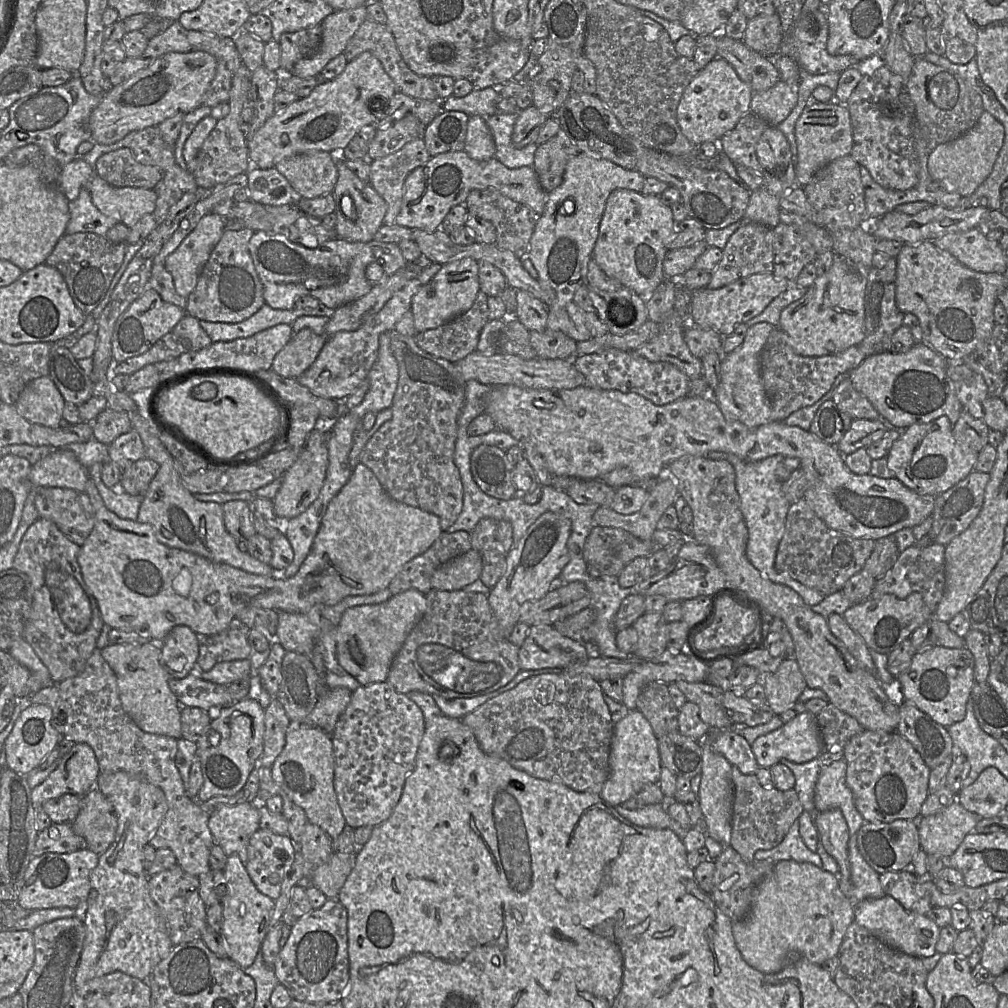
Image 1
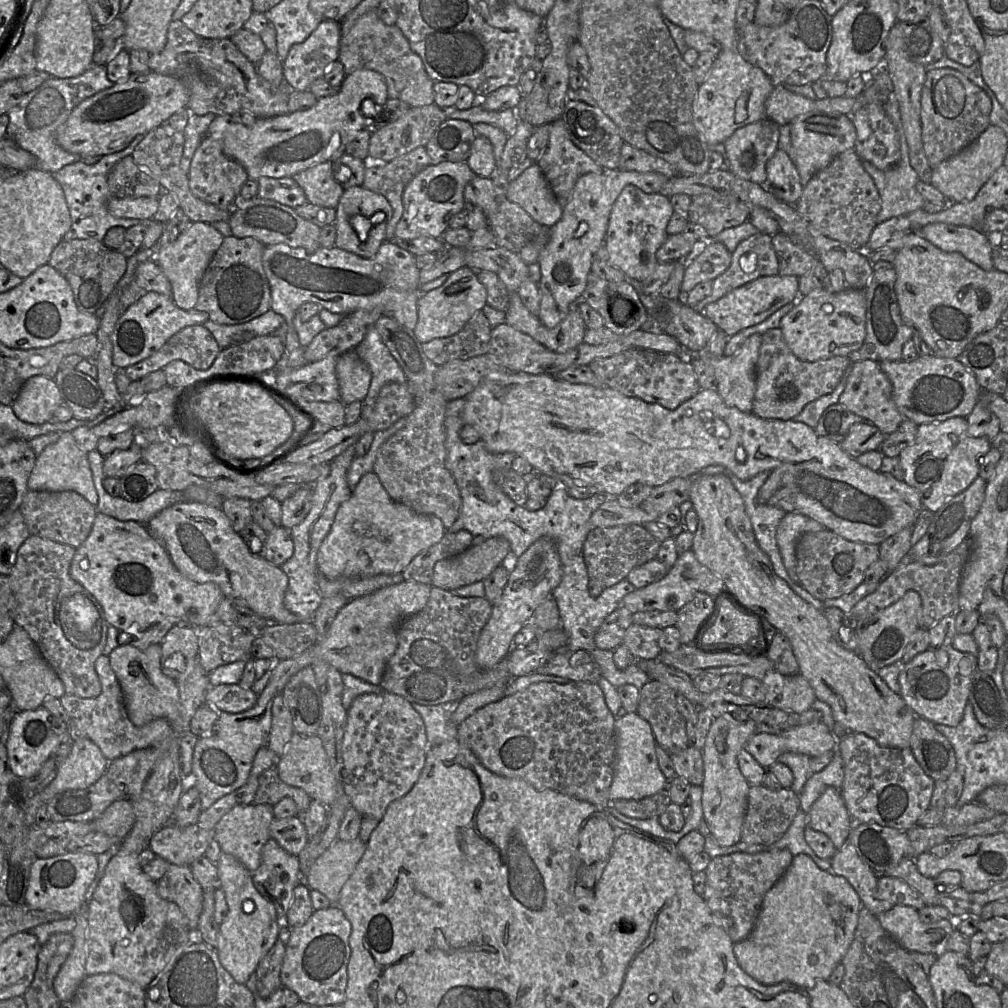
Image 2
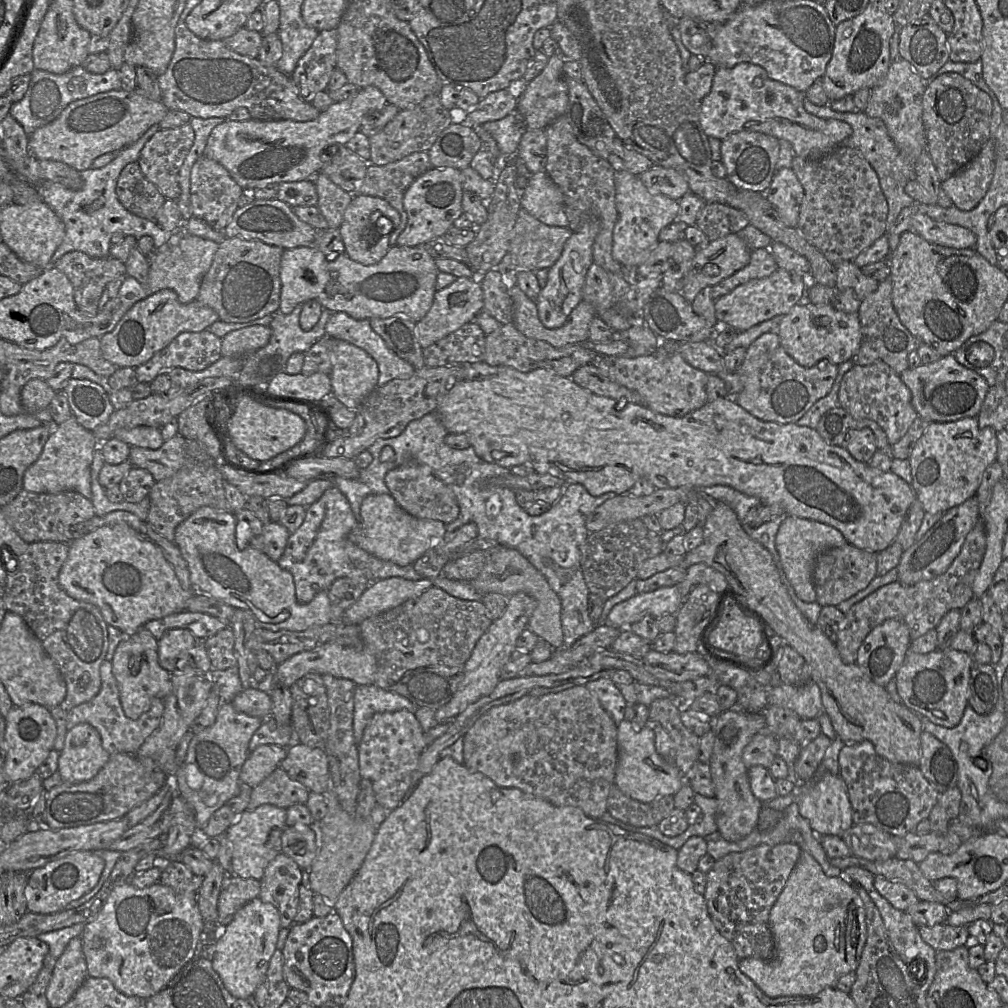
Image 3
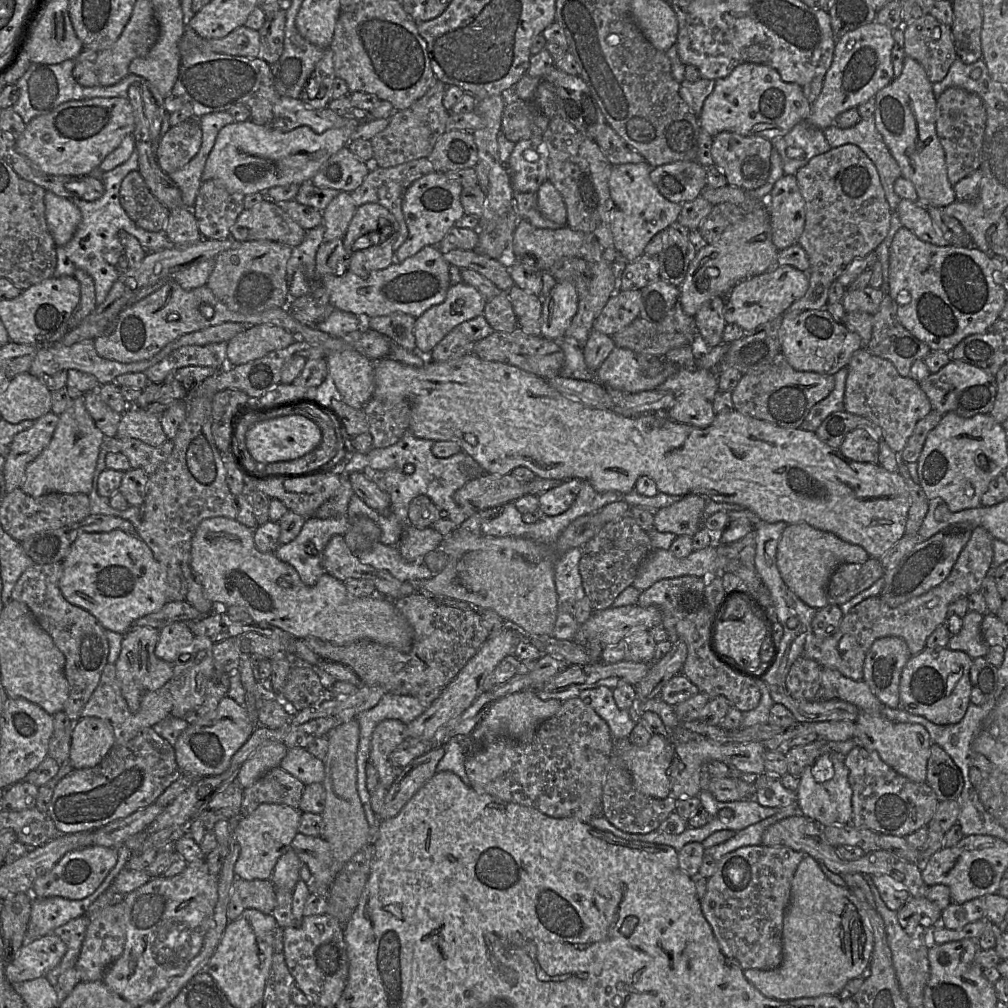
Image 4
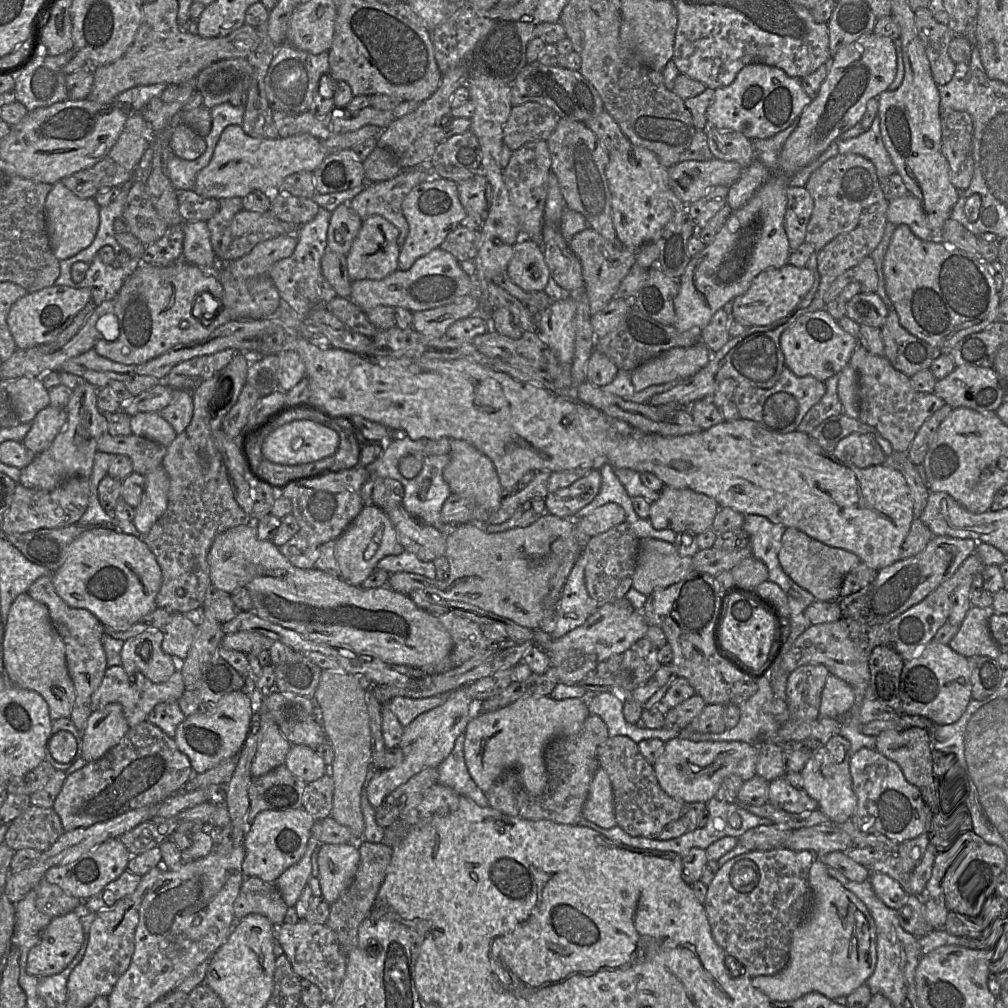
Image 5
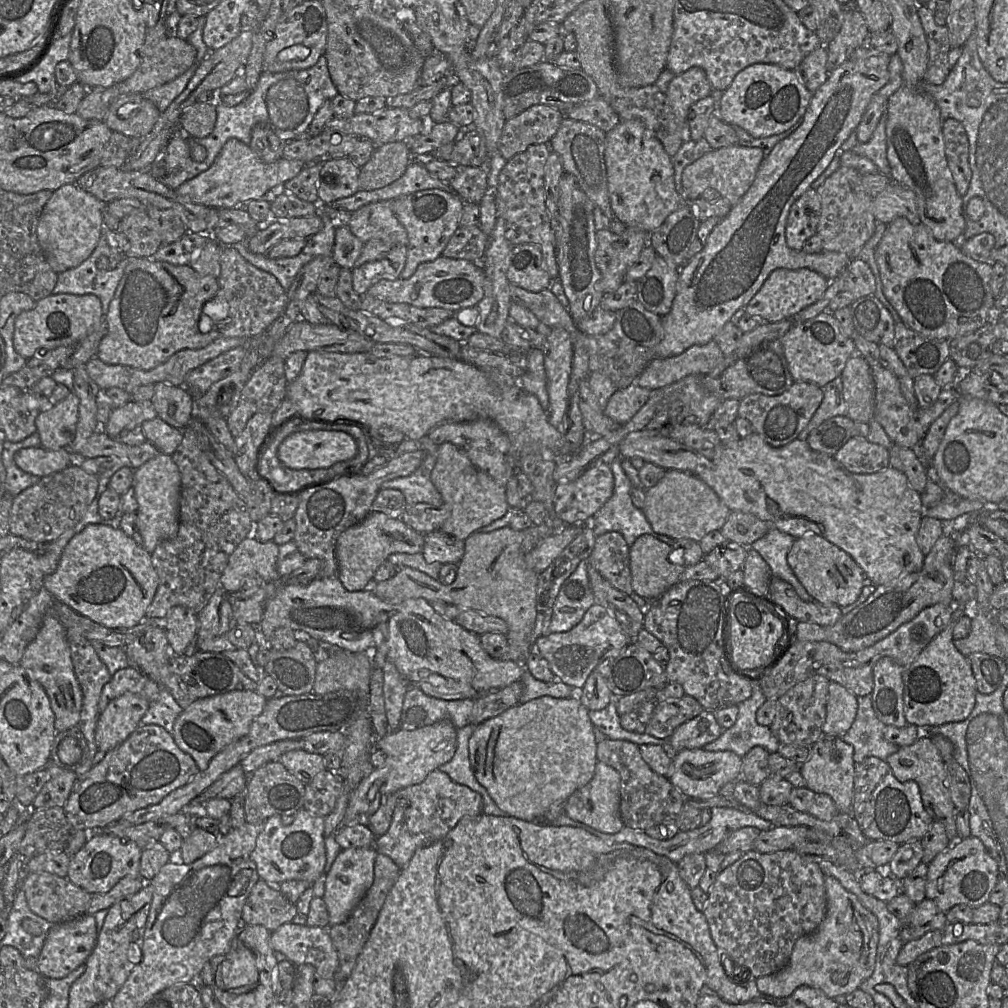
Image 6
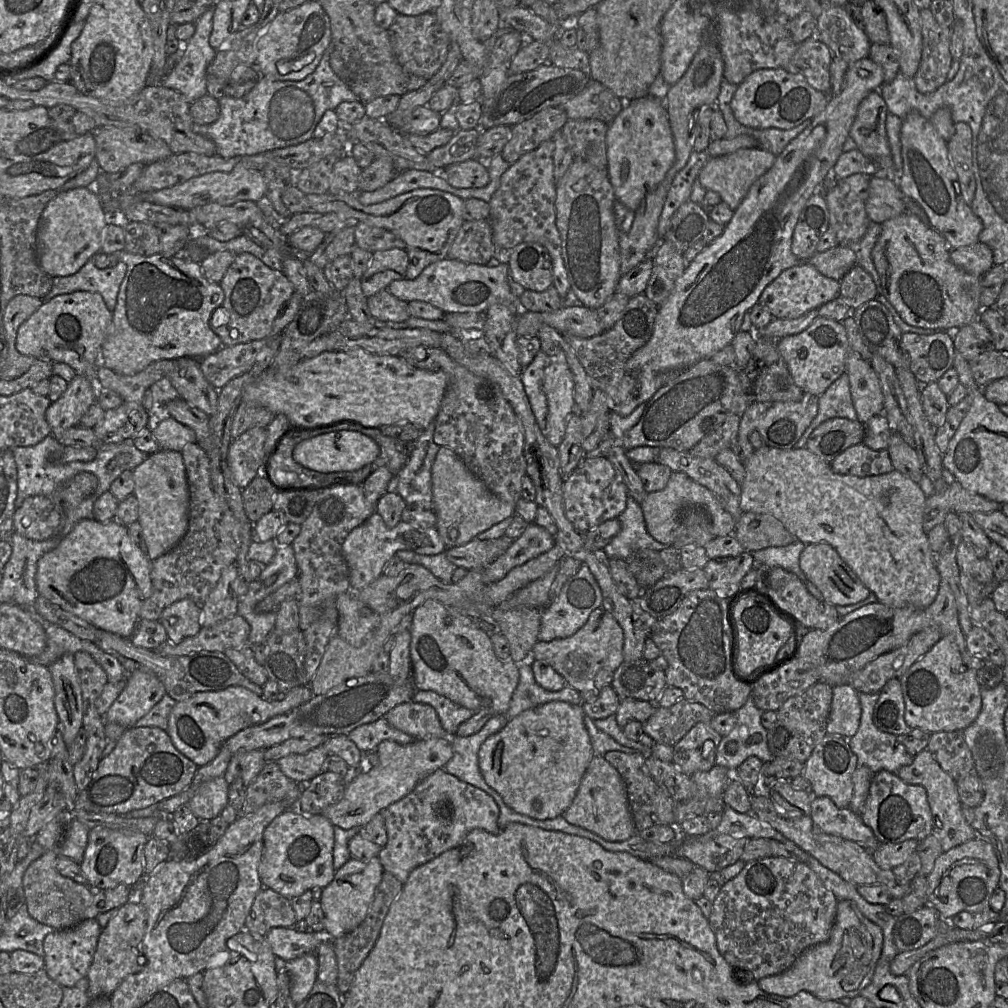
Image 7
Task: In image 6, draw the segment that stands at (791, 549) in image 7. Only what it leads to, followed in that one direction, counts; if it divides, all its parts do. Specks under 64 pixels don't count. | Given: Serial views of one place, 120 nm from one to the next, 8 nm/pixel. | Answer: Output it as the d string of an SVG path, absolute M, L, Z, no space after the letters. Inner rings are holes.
M771 527L767 534L753 542L750 548L757 551L766 561L772 577L788 582L803 601L814 603L816 600L806 591L787 563L787 554L794 541L793 536Z

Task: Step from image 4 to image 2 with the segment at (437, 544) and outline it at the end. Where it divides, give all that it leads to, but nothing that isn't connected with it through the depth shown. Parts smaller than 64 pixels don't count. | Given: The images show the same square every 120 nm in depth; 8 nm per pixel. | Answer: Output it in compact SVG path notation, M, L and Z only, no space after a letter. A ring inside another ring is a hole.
M369 472L362 476L352 490L350 498L338 508L331 530L318 550L317 567L328 579L399 574L420 552L438 543L446 531L440 518L419 514L408 506L394 501L378 476L374 472Z

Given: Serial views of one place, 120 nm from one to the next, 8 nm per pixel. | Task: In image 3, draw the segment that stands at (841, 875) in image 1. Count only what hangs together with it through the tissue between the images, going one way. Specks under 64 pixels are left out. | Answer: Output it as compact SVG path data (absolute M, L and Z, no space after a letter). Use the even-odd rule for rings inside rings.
M825 772L820 777L803 782L796 791L799 812L817 836L841 836L854 823L847 786L841 776Z

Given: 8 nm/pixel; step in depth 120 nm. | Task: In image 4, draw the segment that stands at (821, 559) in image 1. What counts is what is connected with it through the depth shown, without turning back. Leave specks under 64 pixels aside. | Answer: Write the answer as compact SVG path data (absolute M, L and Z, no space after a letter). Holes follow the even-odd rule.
M869 557L863 563L839 565L827 586L829 604L840 606L846 603L883 577L884 571L879 559L873 557Z

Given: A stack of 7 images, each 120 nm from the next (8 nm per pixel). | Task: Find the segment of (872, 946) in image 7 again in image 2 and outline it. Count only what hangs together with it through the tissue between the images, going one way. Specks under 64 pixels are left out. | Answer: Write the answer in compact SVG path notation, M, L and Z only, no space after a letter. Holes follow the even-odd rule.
M805 854L794 856L790 866L777 883L765 894L760 912L751 934L743 941L734 943L734 954L739 967L755 981L764 985L791 983L796 986L814 986L817 982L827 980L835 967L841 963L852 940L858 923L862 902L859 895L846 878L820 869L816 863Z

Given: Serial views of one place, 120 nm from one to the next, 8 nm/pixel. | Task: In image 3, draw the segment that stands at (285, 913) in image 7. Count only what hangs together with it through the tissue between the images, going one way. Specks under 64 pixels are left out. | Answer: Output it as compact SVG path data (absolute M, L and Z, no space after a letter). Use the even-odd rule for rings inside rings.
M226 875L218 898L218 926L228 925L240 908L259 897L260 891L258 879Z

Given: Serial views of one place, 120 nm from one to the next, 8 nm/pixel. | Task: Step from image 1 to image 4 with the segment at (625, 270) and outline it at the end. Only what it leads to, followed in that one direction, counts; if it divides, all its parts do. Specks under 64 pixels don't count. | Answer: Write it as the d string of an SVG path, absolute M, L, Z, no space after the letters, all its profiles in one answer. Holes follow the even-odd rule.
M648 162L614 165L609 177L609 190L613 202L611 229L615 248L628 262L637 260L651 239L678 220L682 205L671 202L658 190L650 178L652 167Z

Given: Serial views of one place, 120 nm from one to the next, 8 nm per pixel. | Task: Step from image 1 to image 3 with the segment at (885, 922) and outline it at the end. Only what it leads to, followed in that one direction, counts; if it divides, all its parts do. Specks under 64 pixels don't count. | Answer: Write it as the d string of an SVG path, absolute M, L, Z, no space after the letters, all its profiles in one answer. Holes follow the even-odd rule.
M947 923L936 924L932 927L918 927L922 940L936 952L950 951L964 946L970 937L967 926L950 926Z

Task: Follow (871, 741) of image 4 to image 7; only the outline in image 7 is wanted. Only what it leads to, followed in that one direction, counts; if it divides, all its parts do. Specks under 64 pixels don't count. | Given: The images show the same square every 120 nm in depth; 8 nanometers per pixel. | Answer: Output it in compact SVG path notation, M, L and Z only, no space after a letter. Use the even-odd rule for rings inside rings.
M928 749L914 756L913 762L897 771L897 776L905 783L920 785L927 793L932 815L932 833L938 838L942 851L946 852L977 837L975 830L968 824L962 814L956 781L938 764Z

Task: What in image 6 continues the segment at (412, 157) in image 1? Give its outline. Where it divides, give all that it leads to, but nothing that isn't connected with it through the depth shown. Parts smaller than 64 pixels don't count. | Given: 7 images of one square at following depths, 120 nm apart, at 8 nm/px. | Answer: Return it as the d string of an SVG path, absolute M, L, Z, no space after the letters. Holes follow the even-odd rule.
M391 201L362 206L348 216L348 227L362 243L379 239L395 245L408 245L407 232L390 208Z

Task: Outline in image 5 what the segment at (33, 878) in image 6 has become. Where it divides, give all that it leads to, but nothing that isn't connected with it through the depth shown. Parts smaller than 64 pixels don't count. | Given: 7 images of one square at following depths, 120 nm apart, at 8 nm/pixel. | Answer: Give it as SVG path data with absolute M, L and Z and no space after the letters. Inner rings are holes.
M44 878L33 890L36 893L37 909L53 919L73 912L83 904L81 899L68 895L58 885Z

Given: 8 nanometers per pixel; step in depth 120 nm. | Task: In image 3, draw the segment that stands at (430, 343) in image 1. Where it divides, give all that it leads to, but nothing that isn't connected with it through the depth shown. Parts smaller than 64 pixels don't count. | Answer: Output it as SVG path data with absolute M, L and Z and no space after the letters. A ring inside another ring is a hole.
M474 321L423 349L427 367L484 361L486 334Z

